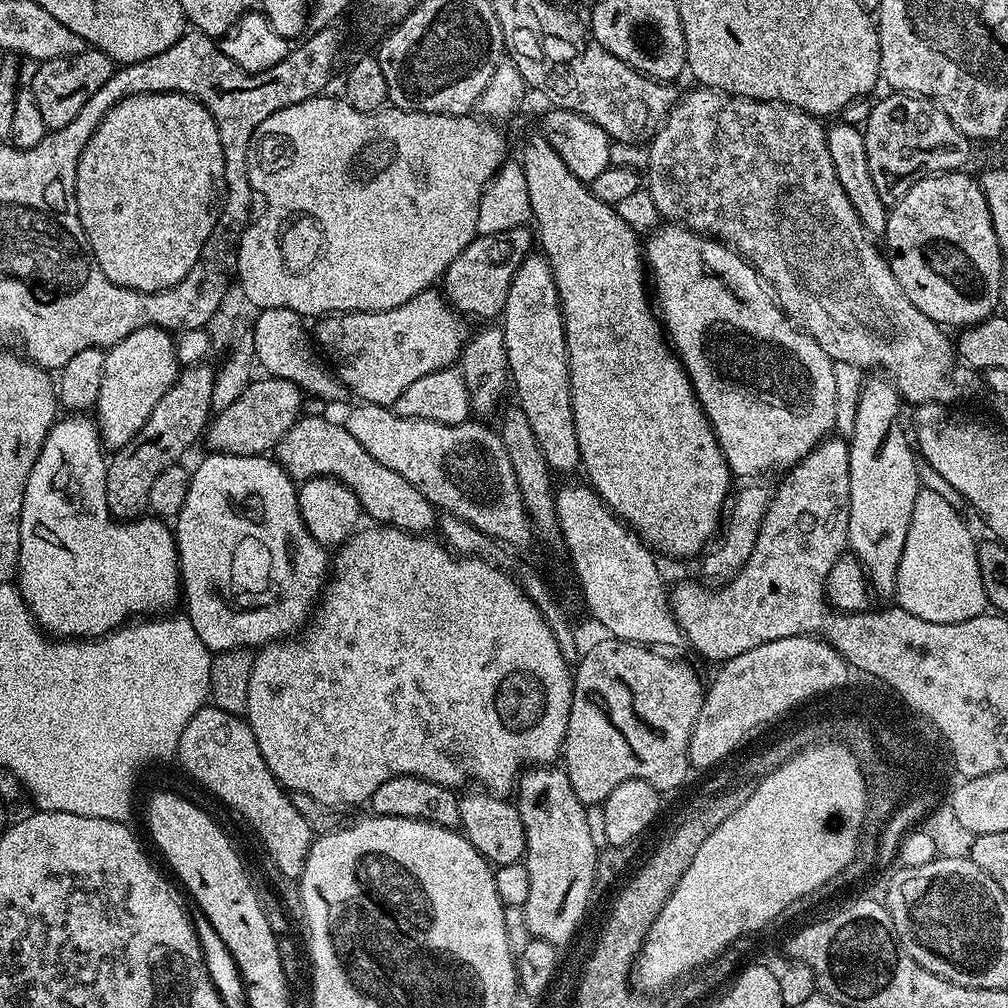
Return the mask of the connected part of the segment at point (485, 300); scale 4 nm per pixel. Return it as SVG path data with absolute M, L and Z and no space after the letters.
M523 226L496 236L481 235L464 248L442 277L443 293L457 312L468 318L481 316L484 322L491 321L488 320L491 316L499 317L503 313L514 274L534 248L534 236L528 230Z

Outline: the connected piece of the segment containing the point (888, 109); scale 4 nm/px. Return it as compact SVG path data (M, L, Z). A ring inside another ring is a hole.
M891 93L882 99L871 110L863 133L871 177L880 196L890 204L897 203L928 175L961 171L972 147L937 104L909 93Z

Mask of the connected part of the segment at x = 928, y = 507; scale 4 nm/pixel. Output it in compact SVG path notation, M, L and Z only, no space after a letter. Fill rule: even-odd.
M921 490L914 504L912 525L906 534L906 546L902 550L902 562L896 571L896 591L894 600L899 607L912 616L926 618L926 622L953 624L981 615L986 608L983 579L979 572L977 556L978 540L972 537L970 529L964 525L965 517L955 512L942 498L939 491Z

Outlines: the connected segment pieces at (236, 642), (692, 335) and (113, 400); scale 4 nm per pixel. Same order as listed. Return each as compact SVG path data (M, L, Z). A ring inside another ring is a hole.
M208 454L204 461L197 466L196 472L191 473L188 483L186 502L182 506L180 515L175 517L174 531L176 533L176 545L180 554L180 572L182 575L182 594L187 600L188 609L186 615L188 621L198 630L198 638L208 647L209 652L235 652L237 650L260 650L269 644L275 644L281 638L291 637L299 633L309 623L318 601L326 587L326 581L330 576L330 552L325 545L319 544L308 529L302 514L300 513L300 497L297 485L294 483L288 471L275 459L267 455L262 456L226 456L223 454ZM292 556L292 580L284 580L284 572L279 568L280 560Z
M676 226L664 227L668 228L662 229L657 236L652 236L649 240L646 240L646 252L650 257L650 268L651 271L652 268L656 271L656 280L660 283L660 304L664 307L662 324L670 337L671 343L673 345L680 344L681 349L679 348L679 351L682 353L683 363L692 377L696 395L700 397L700 404L704 408L704 413L708 415L708 421L712 423L712 428L716 432L720 448L723 449L724 456L728 460L728 468L731 469L733 477L736 478L740 478L740 476L760 476L763 472L774 471L775 468L791 469L793 465L815 451L817 445L831 433L828 431L833 431L836 428L836 375L832 369L833 360L826 354L826 350L822 350L822 346L818 346L818 342L814 342L814 338L793 330L792 321L784 315L783 308L780 307L774 299L773 293L766 287L760 273L736 249L729 248L728 245L722 244L718 240L695 232L681 230ZM790 330L792 333L789 334L788 340L776 344L780 340L780 332Z
M164 326L139 328L111 345L106 352L102 390L94 405L94 419L100 429L101 441L112 450L133 443L154 414L156 403L172 389L181 371L177 341Z

